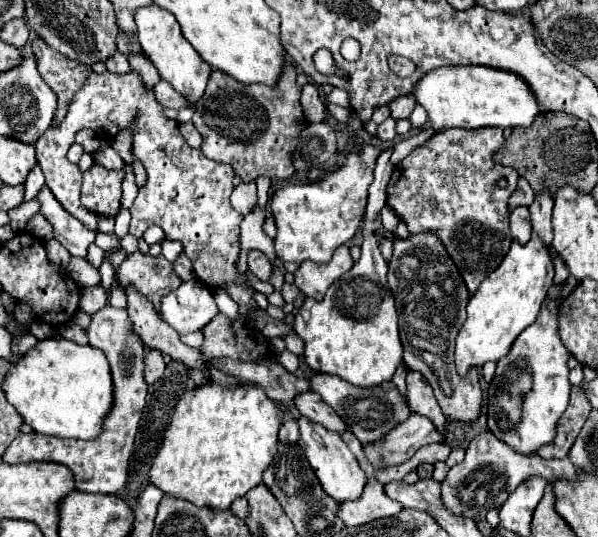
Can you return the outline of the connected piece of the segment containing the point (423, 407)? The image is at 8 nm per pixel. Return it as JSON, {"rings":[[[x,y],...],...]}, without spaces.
{"rings":[[[419,372],[407,374],[407,404],[411,412],[427,416],[433,422],[433,426],[437,426],[437,430],[441,430],[443,434],[447,432],[447,420],[441,414],[441,408],[433,396],[431,386],[423,380]]]}

